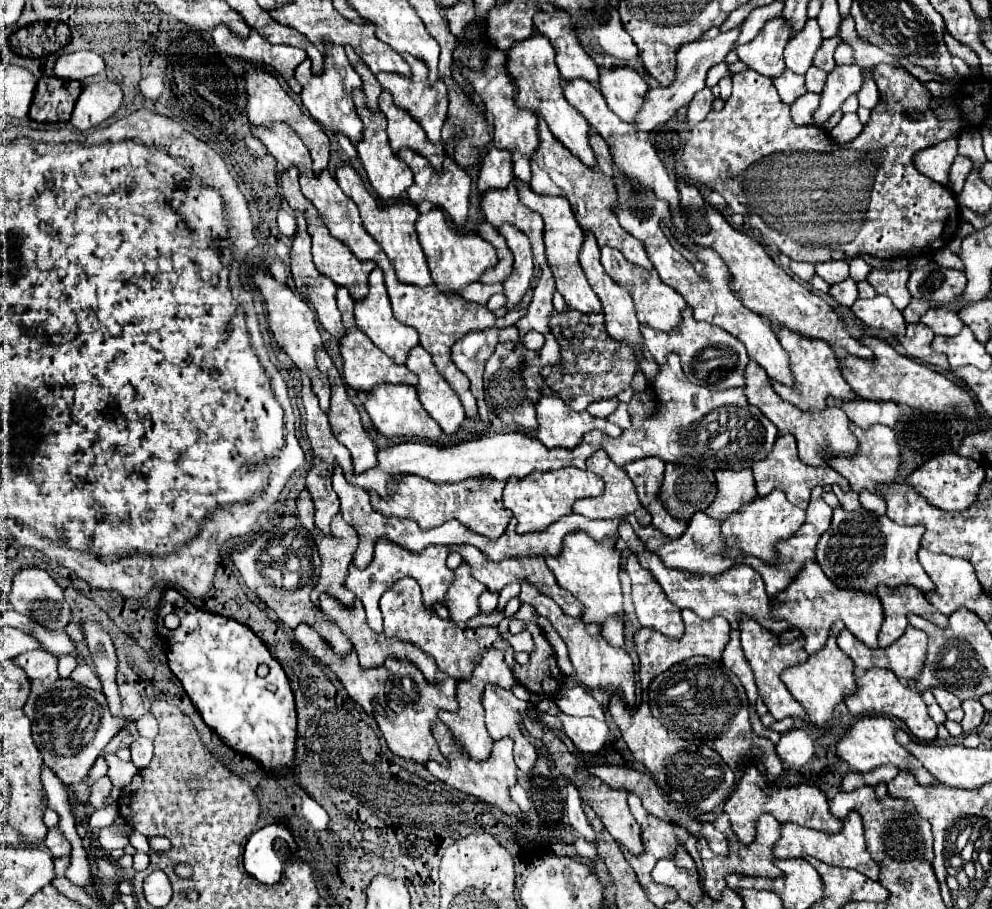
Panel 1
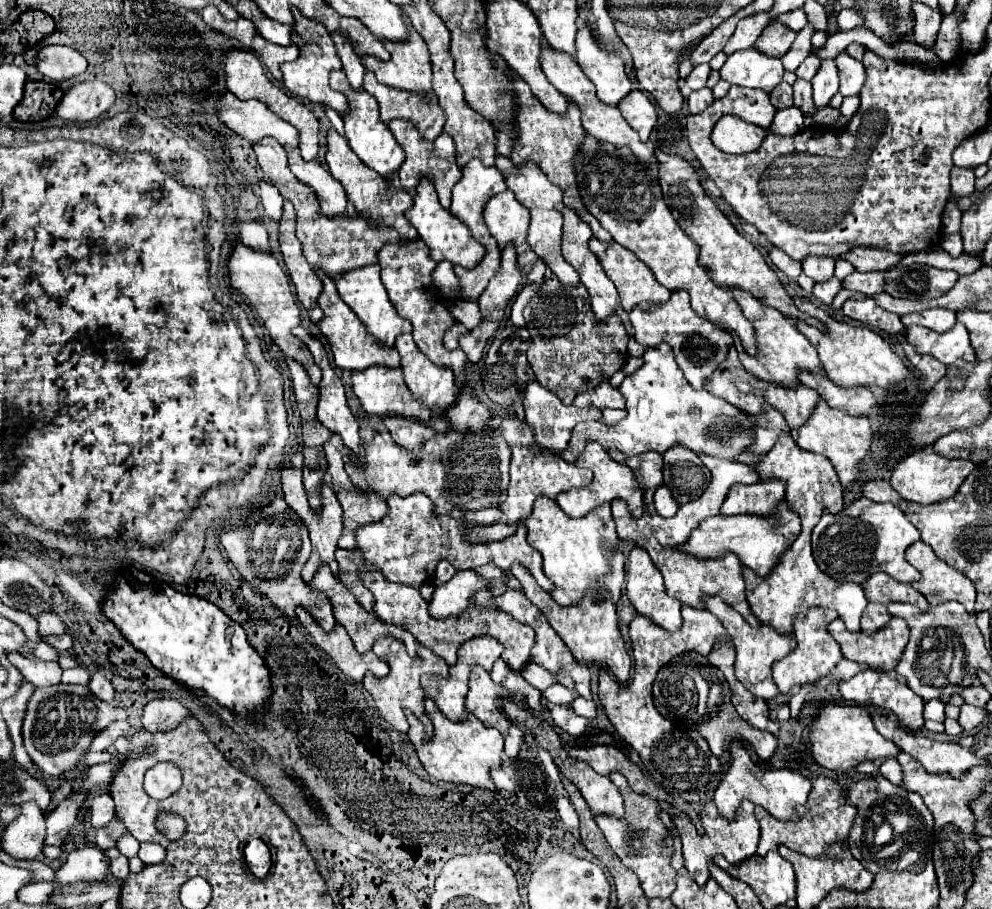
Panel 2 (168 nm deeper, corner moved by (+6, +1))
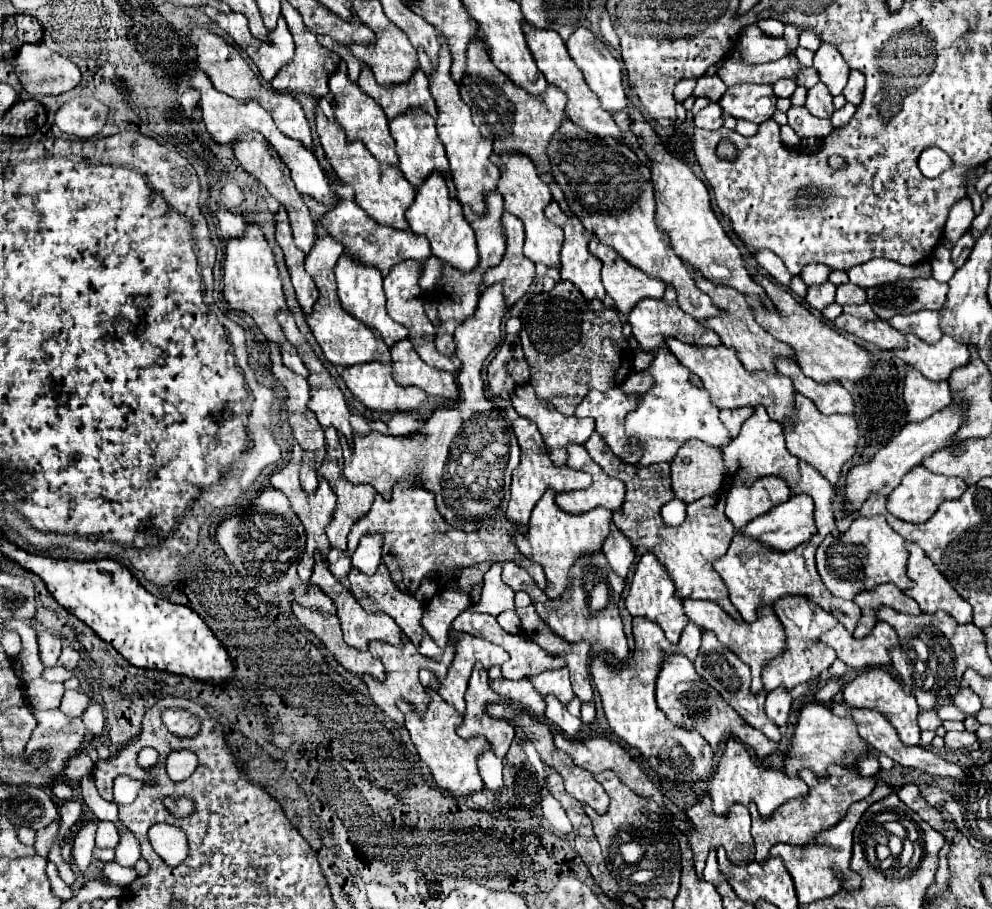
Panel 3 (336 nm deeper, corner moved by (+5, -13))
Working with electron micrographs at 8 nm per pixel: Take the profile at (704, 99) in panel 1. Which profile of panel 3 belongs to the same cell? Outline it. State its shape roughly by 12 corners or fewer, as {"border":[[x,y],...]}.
{"border":[[708,104],[694,116],[696,128],[722,126],[722,108]]}

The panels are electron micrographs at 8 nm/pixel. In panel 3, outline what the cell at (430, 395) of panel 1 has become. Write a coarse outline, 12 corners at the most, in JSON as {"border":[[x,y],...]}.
{"border":[[410,340],[392,354],[394,380],[458,400],[456,378],[420,360]]}

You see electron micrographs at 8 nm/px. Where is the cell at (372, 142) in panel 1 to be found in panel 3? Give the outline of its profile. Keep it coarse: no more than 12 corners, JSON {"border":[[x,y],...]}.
{"border":[[346,64],[328,80],[336,122],[388,166],[398,164],[384,112]]}

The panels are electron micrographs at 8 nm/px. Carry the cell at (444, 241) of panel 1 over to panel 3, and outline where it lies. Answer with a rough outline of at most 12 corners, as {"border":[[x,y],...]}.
{"border":[[438,172],[406,220],[432,254],[472,272],[480,254],[460,202]]}

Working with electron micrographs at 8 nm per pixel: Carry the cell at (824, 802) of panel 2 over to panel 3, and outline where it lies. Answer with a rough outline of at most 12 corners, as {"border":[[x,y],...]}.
{"border":[[830,768],[826,782],[800,772],[808,796],[762,820],[754,804],[756,862],[778,842],[814,844],[848,808],[866,798],[874,778]]}

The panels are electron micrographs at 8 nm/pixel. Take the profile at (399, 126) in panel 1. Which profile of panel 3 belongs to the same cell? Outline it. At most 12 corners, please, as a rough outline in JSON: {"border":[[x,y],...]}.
{"border":[[364,66],[358,86],[388,120],[422,108],[438,120],[420,68],[410,84],[382,88]]}

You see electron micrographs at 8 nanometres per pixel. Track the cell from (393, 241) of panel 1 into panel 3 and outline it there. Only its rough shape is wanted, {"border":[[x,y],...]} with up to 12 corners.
{"border":[[320,108],[316,130],[340,182],[378,224],[410,230],[414,188],[378,168]]}

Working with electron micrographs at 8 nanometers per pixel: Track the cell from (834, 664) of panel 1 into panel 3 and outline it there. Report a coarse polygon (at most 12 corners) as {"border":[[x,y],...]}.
{"border":[[802,596],[774,612],[786,652],[764,668],[766,692],[792,690],[826,670],[820,636],[838,624]]}

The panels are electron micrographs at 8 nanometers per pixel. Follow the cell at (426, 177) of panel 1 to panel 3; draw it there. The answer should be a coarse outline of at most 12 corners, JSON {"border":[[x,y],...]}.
{"border":[[426,112],[390,122],[400,170],[414,188],[434,170],[456,186],[436,124]]}

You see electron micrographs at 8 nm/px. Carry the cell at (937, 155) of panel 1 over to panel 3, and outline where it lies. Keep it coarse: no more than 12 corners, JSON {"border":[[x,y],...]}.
{"border":[[964,232],[952,248],[952,262],[960,268],[974,244],[972,232]]}

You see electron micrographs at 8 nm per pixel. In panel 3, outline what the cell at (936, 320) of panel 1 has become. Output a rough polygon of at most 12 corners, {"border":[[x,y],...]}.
{"border":[[930,310],[894,316],[890,324],[928,344],[944,336],[940,314]]}

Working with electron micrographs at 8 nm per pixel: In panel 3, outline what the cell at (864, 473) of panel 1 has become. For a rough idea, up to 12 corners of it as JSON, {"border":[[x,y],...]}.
{"border":[[798,394],[798,420],[784,428],[792,456],[836,486],[858,450],[854,416],[824,416]]}

